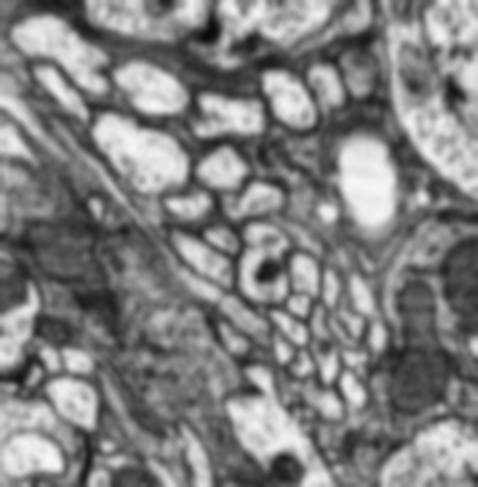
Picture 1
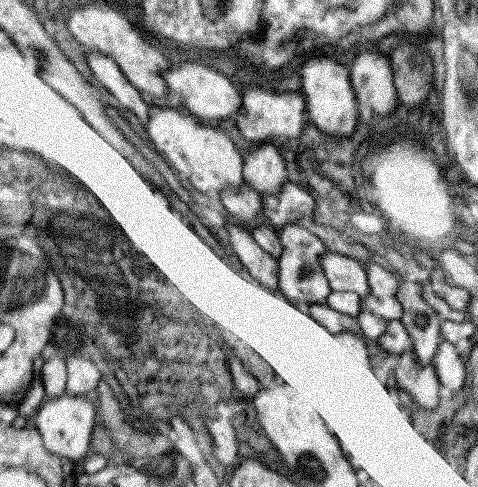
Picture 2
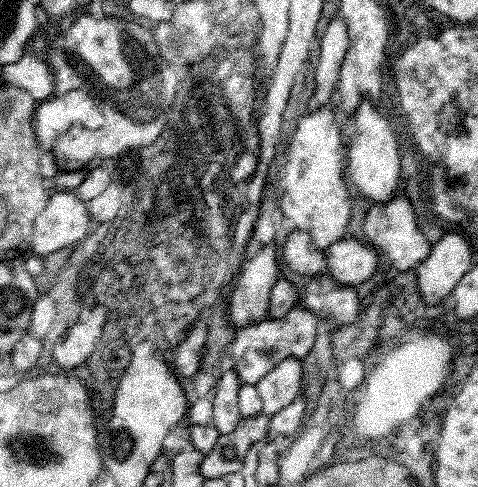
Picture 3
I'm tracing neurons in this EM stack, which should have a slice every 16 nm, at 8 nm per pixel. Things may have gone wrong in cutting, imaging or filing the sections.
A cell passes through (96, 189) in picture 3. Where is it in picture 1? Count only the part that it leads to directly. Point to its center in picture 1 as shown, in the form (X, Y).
(49, 355)

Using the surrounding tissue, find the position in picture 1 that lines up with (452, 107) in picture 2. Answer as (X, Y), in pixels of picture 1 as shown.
(398, 94)

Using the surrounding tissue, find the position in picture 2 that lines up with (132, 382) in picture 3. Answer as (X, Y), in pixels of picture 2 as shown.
(269, 416)

